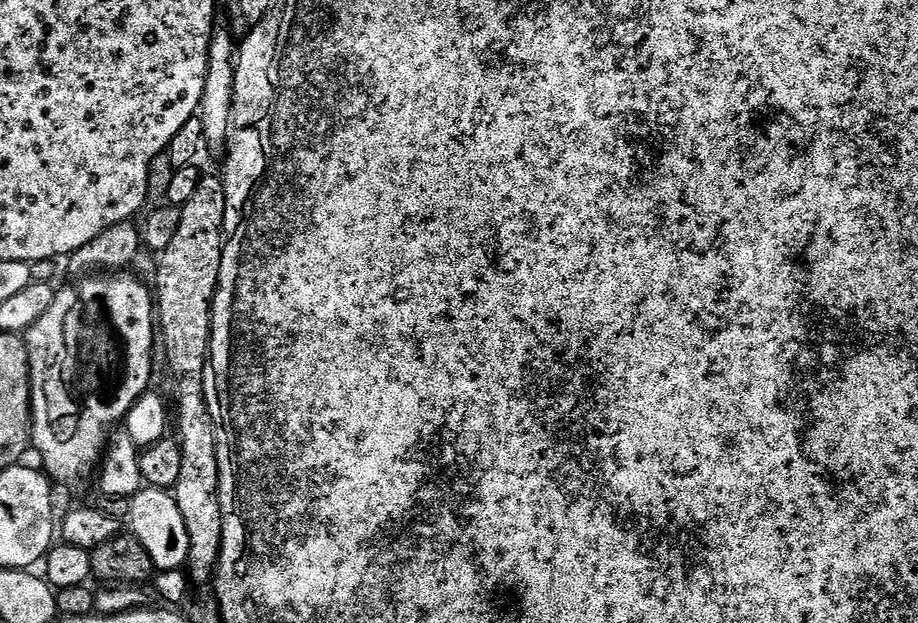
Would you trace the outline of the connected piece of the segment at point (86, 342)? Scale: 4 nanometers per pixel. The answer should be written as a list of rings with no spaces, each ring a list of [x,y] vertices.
[[[88,274],[83,278],[76,278],[73,284],[68,284],[63,289],[57,291],[54,302],[38,322],[29,328],[26,333],[28,342],[28,361],[30,362],[30,374],[32,375],[32,442],[31,447],[34,452],[44,459],[43,471],[57,485],[60,484],[80,484],[83,480],[93,479],[102,457],[110,443],[110,432],[107,428],[111,424],[118,425],[125,419],[129,410],[138,402],[153,386],[152,384],[152,343],[157,343],[158,328],[154,323],[154,296],[140,280],[135,280],[130,274]]]

